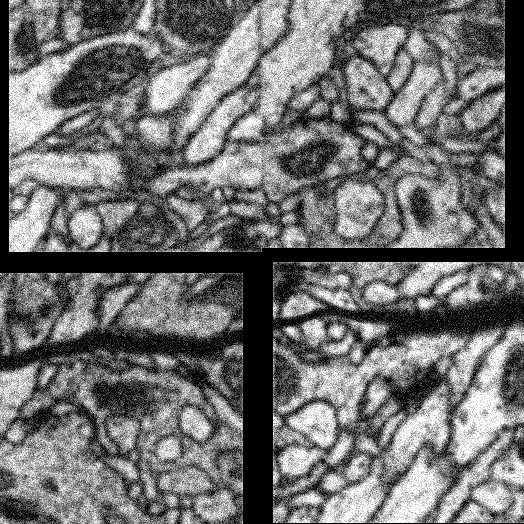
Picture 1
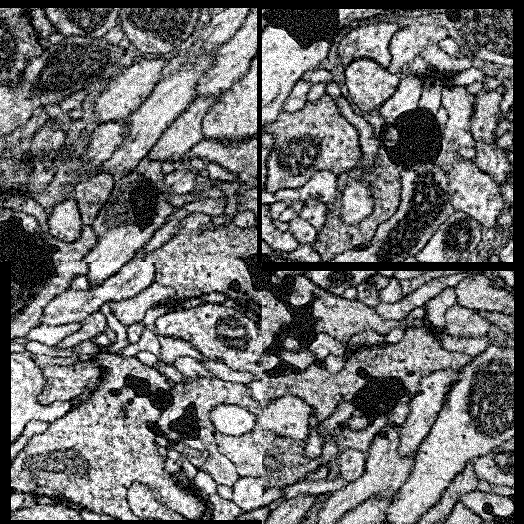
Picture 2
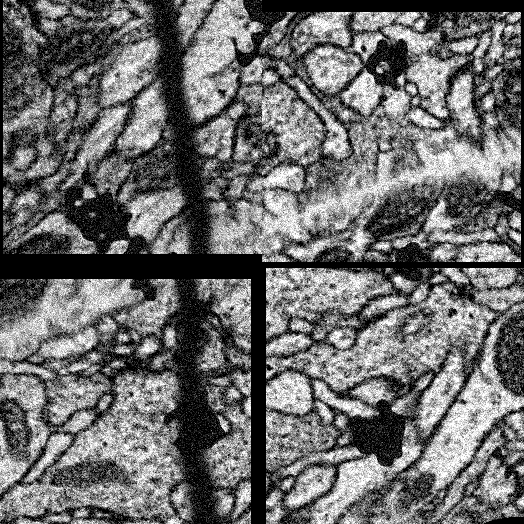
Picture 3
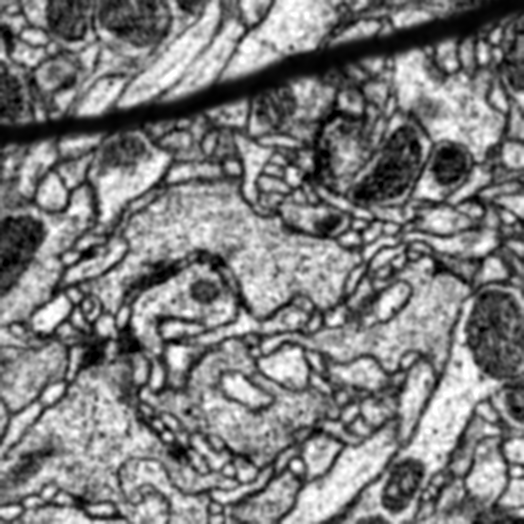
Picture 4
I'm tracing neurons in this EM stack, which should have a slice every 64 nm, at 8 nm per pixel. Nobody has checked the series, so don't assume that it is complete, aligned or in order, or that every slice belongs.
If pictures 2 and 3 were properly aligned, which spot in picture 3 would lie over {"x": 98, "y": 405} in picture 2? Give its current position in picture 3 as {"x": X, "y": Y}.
{"x": 124, "y": 413}

